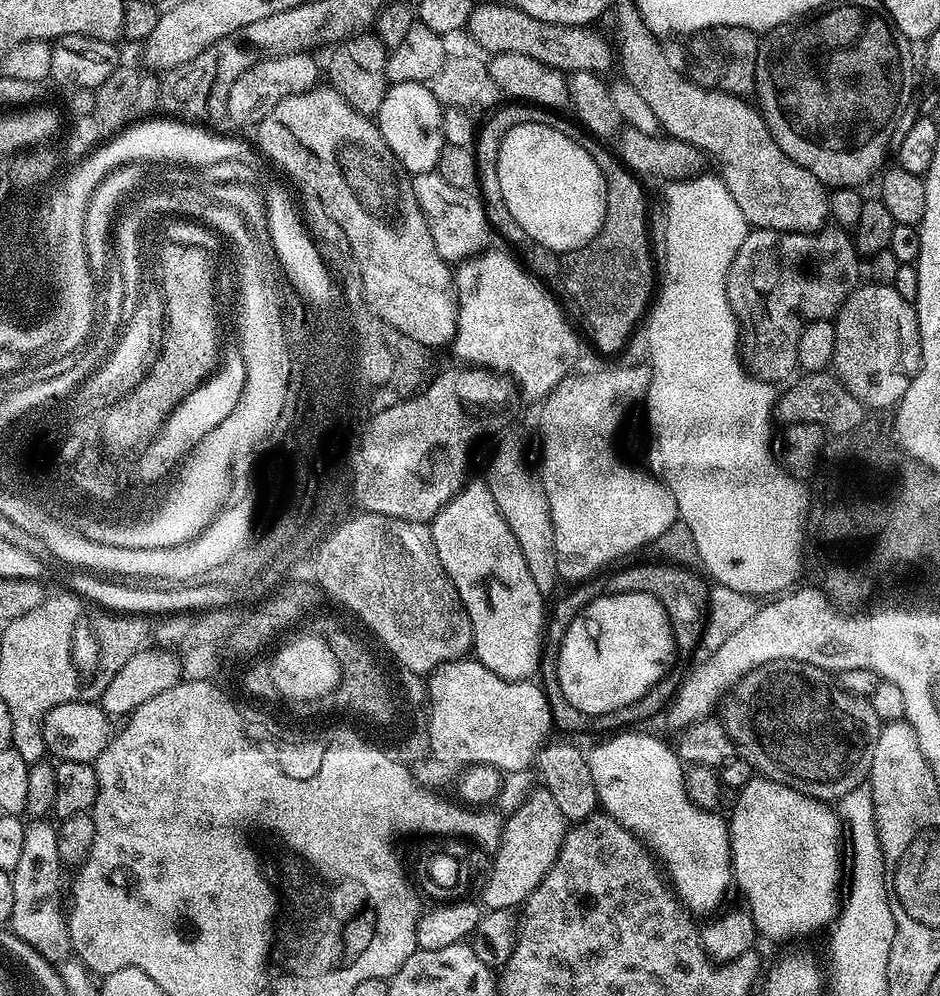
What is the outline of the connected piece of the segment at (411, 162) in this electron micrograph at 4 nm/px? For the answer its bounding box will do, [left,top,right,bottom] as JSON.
[374,84,445,174]

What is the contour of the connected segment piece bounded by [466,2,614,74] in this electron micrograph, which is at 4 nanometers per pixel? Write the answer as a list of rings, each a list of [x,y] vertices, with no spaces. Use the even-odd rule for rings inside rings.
[[[503,2],[496,4],[477,3],[472,9],[467,35],[476,39],[480,48],[485,48],[488,54],[505,52],[506,54],[526,54],[546,66],[556,68],[562,73],[594,72],[604,74],[608,67],[614,64],[614,48],[608,40],[592,26],[562,26],[542,22],[538,18],[530,18],[530,14],[522,14],[522,10],[506,6]]]

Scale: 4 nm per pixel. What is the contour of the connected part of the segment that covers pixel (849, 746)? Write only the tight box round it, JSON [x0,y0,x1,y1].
[722,660,882,802]

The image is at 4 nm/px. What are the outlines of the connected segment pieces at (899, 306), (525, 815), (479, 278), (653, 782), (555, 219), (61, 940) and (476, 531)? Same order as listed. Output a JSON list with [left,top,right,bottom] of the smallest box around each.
[[831,282,920,409],[482,788,570,910],[450,250,580,402],[587,730,734,914],[498,124,606,254],[10,818,73,966],[430,479,546,680]]

